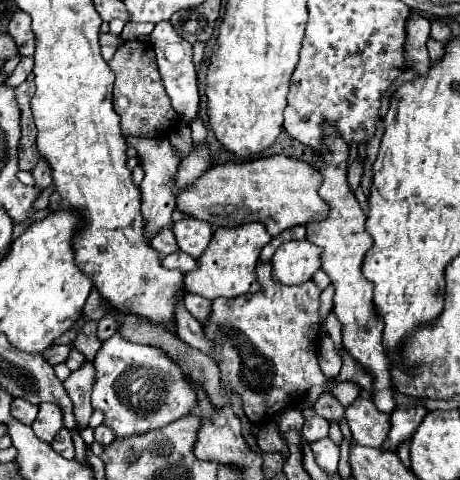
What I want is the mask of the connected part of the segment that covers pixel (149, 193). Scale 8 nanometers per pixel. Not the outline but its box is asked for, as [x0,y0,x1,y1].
[125,137,179,239]

